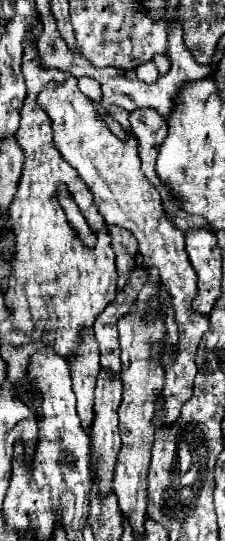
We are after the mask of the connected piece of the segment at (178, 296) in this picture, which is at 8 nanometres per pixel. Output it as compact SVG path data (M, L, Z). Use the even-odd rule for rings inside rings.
M68 74L64 84L50 82L38 96L40 106L52 120L54 128L54 146L62 154L62 158L80 174L86 182L90 192L94 194L94 202L108 224L122 226L138 240L138 252L142 254L144 266L158 268L162 290L172 296L172 308L176 314L176 326L180 332L178 352L166 352L162 356L166 370L166 384L162 395L165 400L163 423L174 424L180 417L184 402L192 398L194 380L192 376L198 372L194 358L200 346L204 332L208 332L206 316L200 316L192 308L192 300L196 298L198 284L196 272L188 260L184 248L184 232L180 232L174 222L168 218L166 210L162 208L162 198L158 190L148 182L148 178L140 170L140 156L138 156L138 140L128 136L128 142L118 140L94 112L94 102L88 100L76 86L76 78Z

